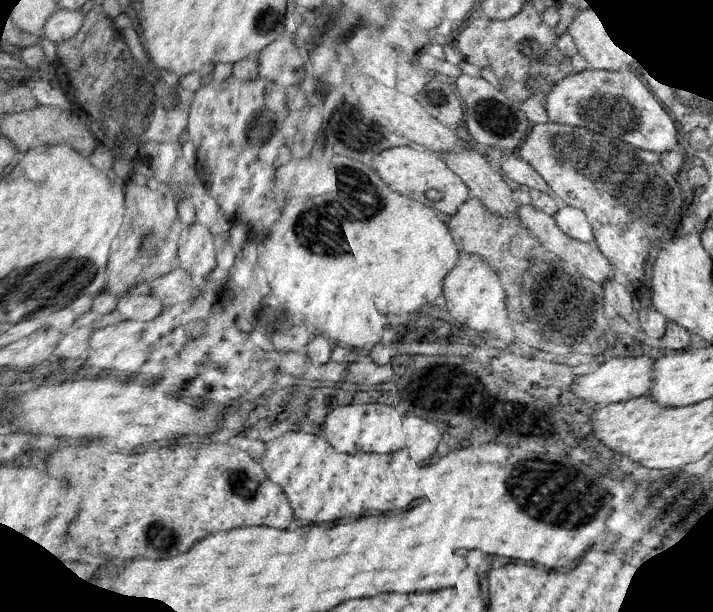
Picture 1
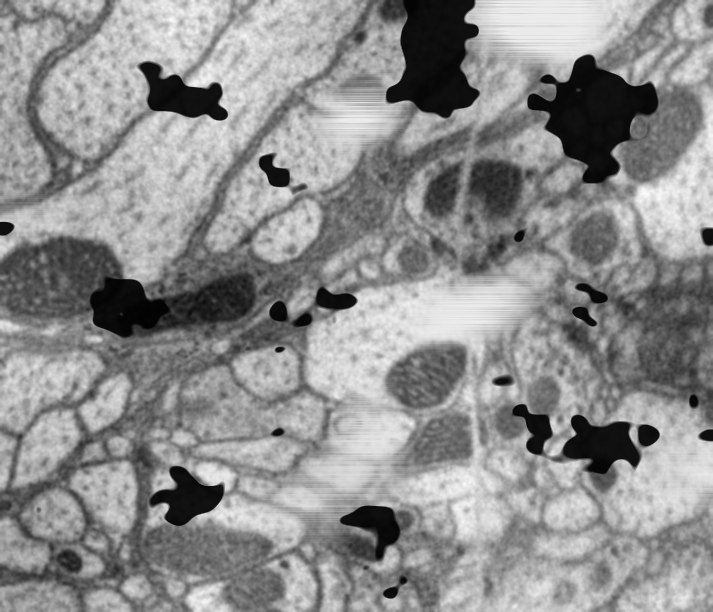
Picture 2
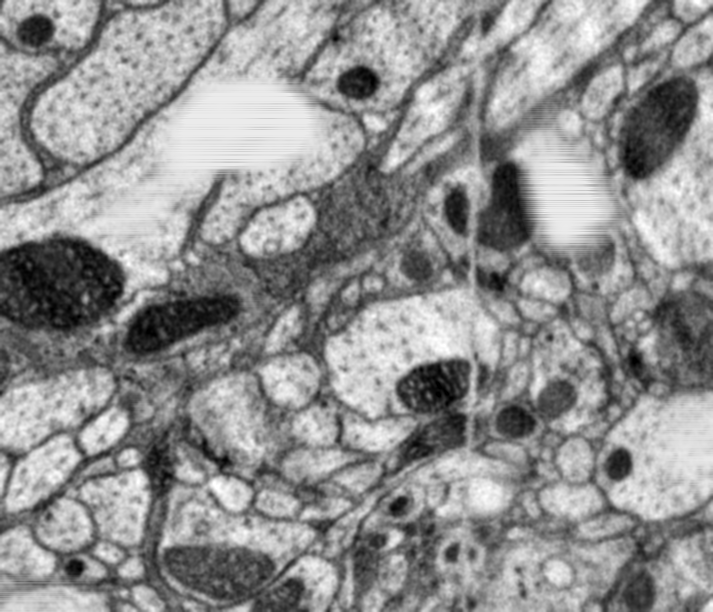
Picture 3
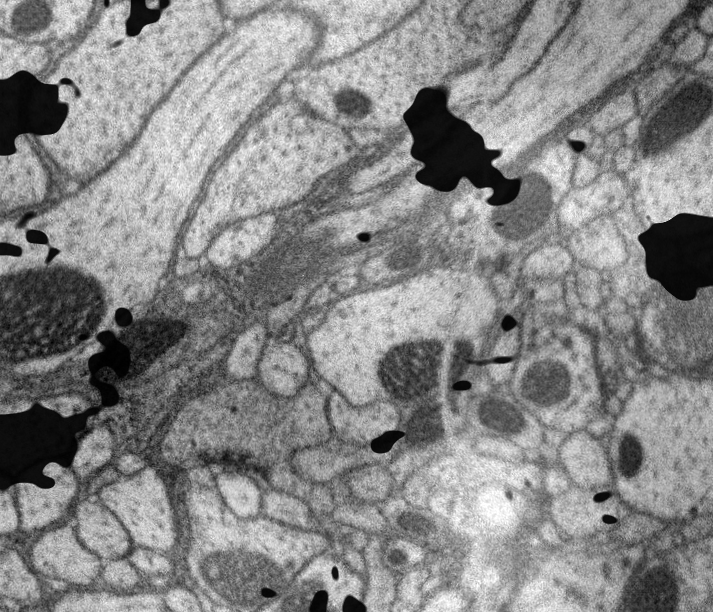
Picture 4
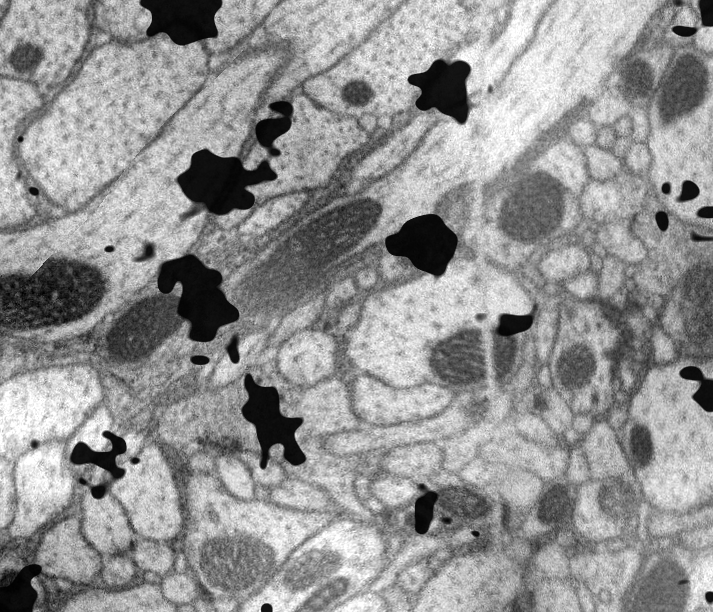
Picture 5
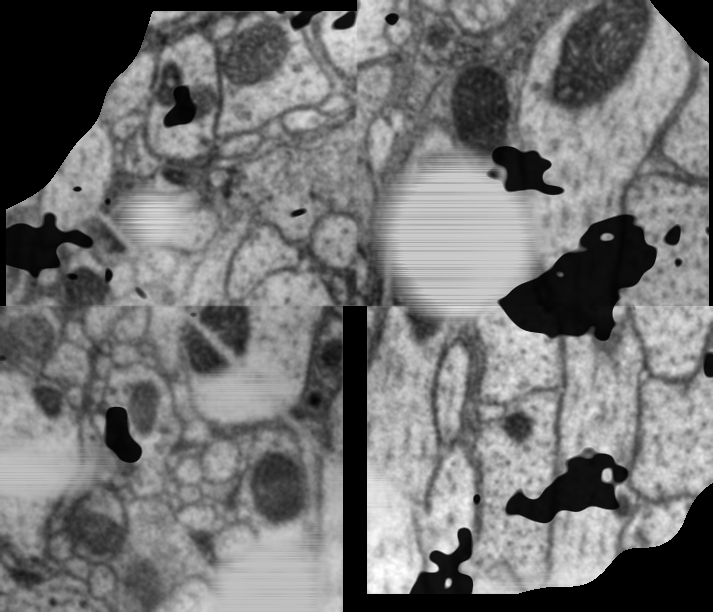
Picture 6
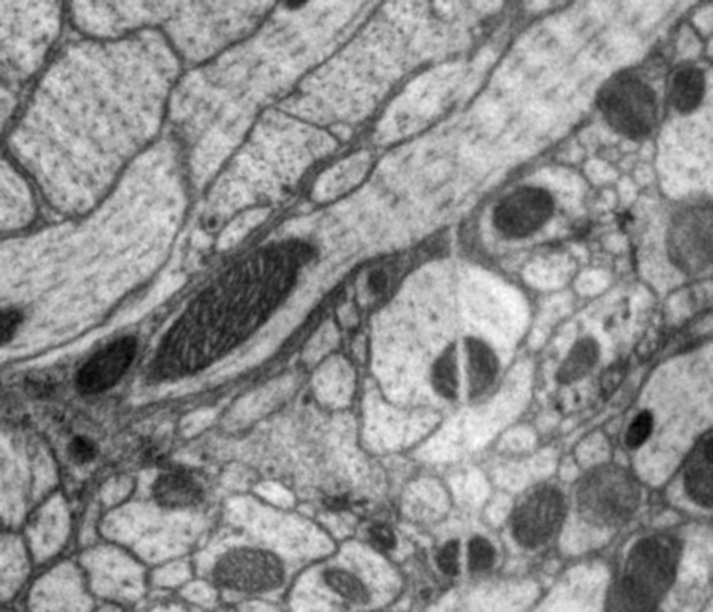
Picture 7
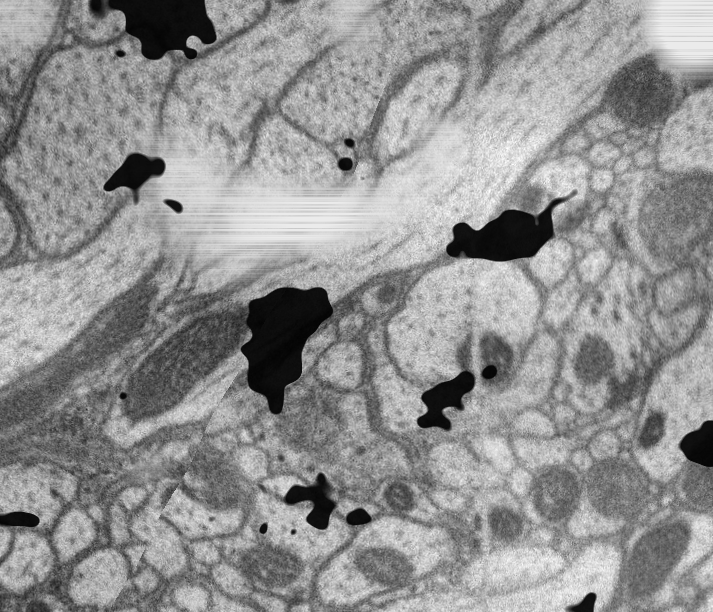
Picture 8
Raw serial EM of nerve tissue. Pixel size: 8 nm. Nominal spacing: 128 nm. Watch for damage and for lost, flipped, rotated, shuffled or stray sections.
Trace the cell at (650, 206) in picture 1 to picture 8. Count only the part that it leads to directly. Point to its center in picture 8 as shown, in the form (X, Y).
(280, 549)

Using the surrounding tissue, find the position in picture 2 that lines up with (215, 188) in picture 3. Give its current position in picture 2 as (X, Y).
(220, 198)

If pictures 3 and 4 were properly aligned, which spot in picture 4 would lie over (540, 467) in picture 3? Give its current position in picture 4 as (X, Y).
(539, 470)

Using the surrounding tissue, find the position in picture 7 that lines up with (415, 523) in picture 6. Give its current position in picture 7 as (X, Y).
(473, 101)

